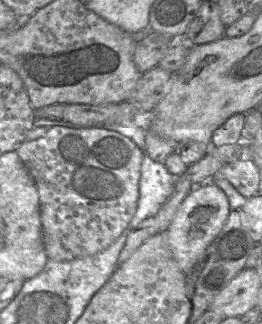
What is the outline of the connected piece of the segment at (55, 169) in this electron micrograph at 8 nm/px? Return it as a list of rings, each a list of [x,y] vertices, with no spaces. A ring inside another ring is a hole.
[[[53,126],[46,134],[36,140],[24,141],[16,150],[24,166],[32,176],[40,199],[40,218],[43,229],[43,242],[49,260],[57,262],[71,261],[97,254],[114,243],[132,220],[139,200],[139,182],[141,178],[141,164],[143,151],[128,137],[119,132],[100,127]]]

